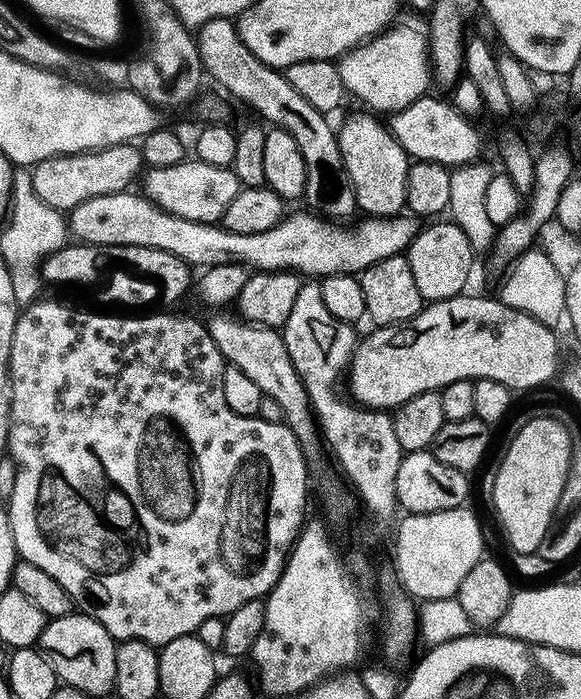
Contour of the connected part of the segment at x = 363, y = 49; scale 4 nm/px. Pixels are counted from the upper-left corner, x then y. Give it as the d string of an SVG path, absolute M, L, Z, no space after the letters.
M393 27L349 52L339 61L338 67L345 91L378 114L406 110L419 99L427 97L430 86L434 84L429 35L412 28Z

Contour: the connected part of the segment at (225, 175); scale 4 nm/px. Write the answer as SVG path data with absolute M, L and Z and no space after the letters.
M187 160L166 168L149 169L144 180L144 194L164 211L200 224L221 223L232 202L244 188L232 168L214 167L199 160Z

